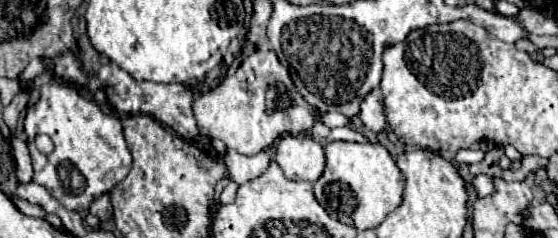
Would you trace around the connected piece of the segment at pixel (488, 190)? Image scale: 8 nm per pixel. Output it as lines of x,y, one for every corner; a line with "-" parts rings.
476,175
474,187
476,187
476,191
478,191
480,197
492,195
492,191
494,191
494,179
488,177
488,175

